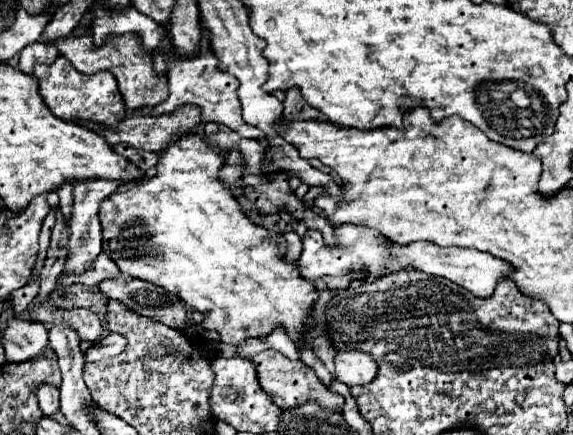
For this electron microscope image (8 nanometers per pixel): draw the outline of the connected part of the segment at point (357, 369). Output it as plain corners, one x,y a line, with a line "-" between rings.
340,351
336,355
336,377
348,387
368,385
376,373
376,361
364,351

